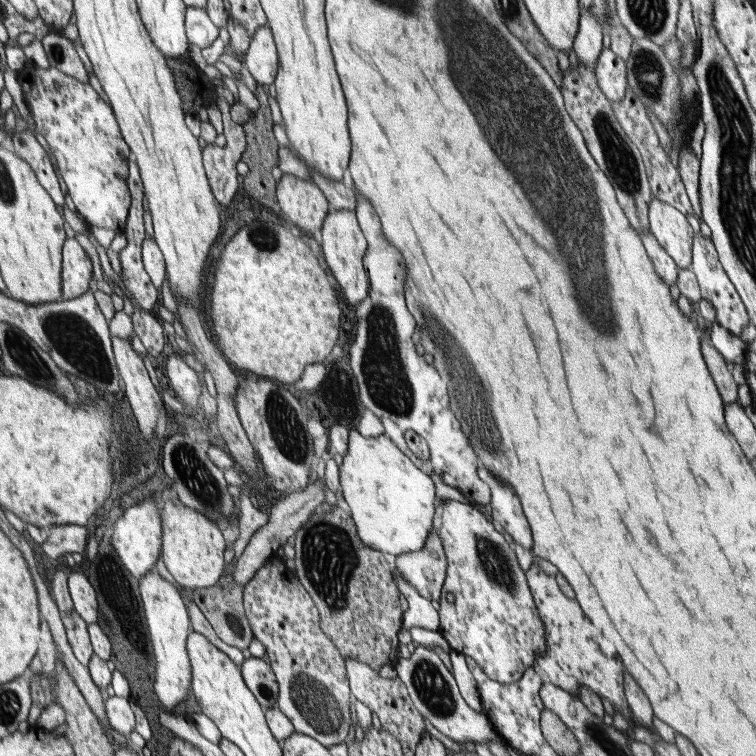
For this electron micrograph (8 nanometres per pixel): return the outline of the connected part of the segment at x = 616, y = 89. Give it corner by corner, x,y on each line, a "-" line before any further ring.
603,48
595,62
595,78
609,102
617,102
625,96
627,84
627,68
625,60
615,56
609,48

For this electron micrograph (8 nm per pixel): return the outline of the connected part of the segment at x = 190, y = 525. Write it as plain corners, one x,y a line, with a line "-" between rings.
161,492
165,504
159,506
161,510
161,524
163,524
163,544
161,544
161,562
175,578
175,582
183,588
207,588
217,584
223,570
223,550
225,540
221,538
217,524
209,520
205,514
197,512
191,506
185,506
175,492
167,494

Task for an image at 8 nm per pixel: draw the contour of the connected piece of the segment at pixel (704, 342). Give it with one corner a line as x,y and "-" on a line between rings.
707,334
701,336
701,354
703,354
707,370
717,386
721,402
725,406
737,404
737,388
739,386
731,378
731,364
727,364
727,360
711,346
711,338
707,338

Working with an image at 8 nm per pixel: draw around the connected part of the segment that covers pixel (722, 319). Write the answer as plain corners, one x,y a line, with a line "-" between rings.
693,236
689,270
693,272
693,276
695,276
695,280
697,280
701,300
711,302
711,306
713,306
713,310
715,310
715,322
717,322
723,330
727,330
729,334
739,336
741,330
749,324
749,316
747,316
747,310
745,310
745,306
741,304
741,300
739,300
739,296
737,296
733,284
729,282
729,278
725,276
725,272
723,272
723,268
721,268
721,262
719,262
719,258
717,258
717,252
715,252
715,246
713,246
711,238

